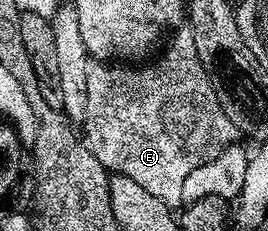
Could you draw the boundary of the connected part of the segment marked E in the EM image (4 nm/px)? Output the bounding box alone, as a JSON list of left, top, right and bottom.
[82,26,238,206]

